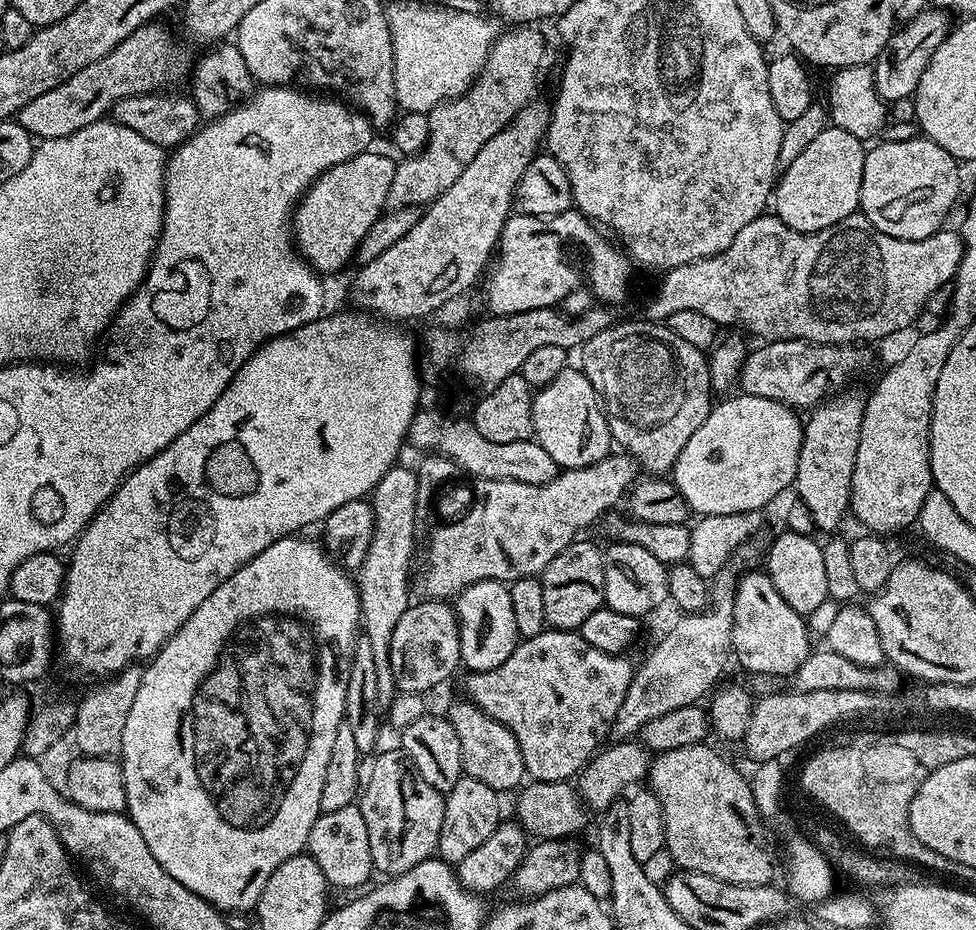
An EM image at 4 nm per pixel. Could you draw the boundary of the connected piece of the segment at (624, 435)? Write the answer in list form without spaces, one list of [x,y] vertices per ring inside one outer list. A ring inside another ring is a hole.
[[[647,318],[632,320],[629,324],[613,323],[611,328],[594,334],[590,342],[579,349],[578,361],[584,377],[592,383],[608,418],[612,439],[621,444],[623,451],[648,474],[668,474],[682,454],[682,446],[690,442],[690,434],[706,422],[714,407],[712,379],[708,369],[708,356],[701,349],[690,346],[668,329],[667,323]]]

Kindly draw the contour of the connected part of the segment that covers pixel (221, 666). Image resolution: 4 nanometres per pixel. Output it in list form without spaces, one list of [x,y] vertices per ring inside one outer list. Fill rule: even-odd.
[[[293,534],[266,546],[266,550],[262,550],[262,554],[258,554],[253,560],[242,565],[230,578],[226,578],[226,582],[222,582],[222,586],[218,586],[218,590],[214,590],[214,594],[210,594],[210,598],[206,598],[206,602],[202,602],[202,606],[198,606],[198,610],[194,610],[190,619],[160,647],[160,651],[155,656],[147,661],[146,667],[142,671],[142,682],[138,686],[138,694],[134,698],[134,706],[130,706],[130,714],[126,718],[126,730],[122,730],[119,759],[124,765],[126,802],[128,803],[126,814],[132,819],[134,826],[138,826],[146,846],[150,846],[150,854],[154,854],[154,858],[158,858],[162,870],[166,870],[166,874],[178,878],[178,882],[182,882],[182,886],[186,886],[186,890],[198,894],[198,898],[210,902],[225,914],[231,914],[231,912],[251,913],[256,907],[258,898],[262,898],[262,890],[265,888],[267,880],[270,879],[270,874],[274,874],[274,870],[278,870],[278,866],[282,866],[282,862],[286,862],[286,858],[301,855],[307,849],[310,830],[321,814],[322,782],[326,782],[326,765],[330,762],[330,746],[334,746],[334,738],[338,735],[338,726],[345,723],[346,686],[352,665],[352,652],[356,649],[358,629],[362,624],[360,589],[356,587],[353,577],[339,563],[334,562],[333,557],[325,551],[319,539],[299,540],[300,538],[299,535]]]

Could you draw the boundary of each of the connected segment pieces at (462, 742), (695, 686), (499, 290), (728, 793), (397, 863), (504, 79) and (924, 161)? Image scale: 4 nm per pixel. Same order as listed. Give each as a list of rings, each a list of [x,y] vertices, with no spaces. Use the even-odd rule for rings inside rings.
[[[459,698],[446,709],[448,721],[454,726],[454,734],[458,734],[458,746],[462,746],[462,766],[464,775],[478,778],[478,782],[486,782],[498,794],[505,794],[513,788],[519,789],[526,780],[526,769],[520,743],[514,734],[502,722],[490,718],[467,698]]]
[[[739,549],[732,560],[711,579],[706,611],[685,613],[653,648],[646,660],[635,669],[626,698],[611,724],[609,741],[620,743],[639,735],[650,720],[686,705],[695,705],[719,683],[732,647],[733,610],[741,568],[752,558],[748,549]],[[738,566],[742,566],[740,569]],[[720,677],[720,678],[719,678]]]
[[[575,210],[547,218],[509,215],[500,235],[494,266],[487,269],[483,281],[487,311],[494,316],[505,316],[522,310],[555,308],[572,291],[583,288],[609,306],[622,303],[632,284],[634,264],[628,258],[604,260],[603,235],[605,233],[593,221]]]
[[[707,743],[682,746],[666,750],[651,761],[647,783],[650,791],[662,802],[662,814],[666,818],[664,846],[672,855],[672,863],[685,872],[706,874],[722,882],[758,886],[771,884],[776,876],[776,848],[764,829],[765,821],[756,809],[749,777],[743,776],[728,760],[723,760]]]
[[[403,751],[382,752],[375,757],[377,760],[372,764],[372,773],[369,776],[367,773],[366,783],[358,796],[358,807],[362,810],[362,818],[366,818],[366,834],[370,834],[373,869],[377,873],[388,872],[384,874],[394,877],[401,876],[406,870],[418,866],[418,862],[429,859],[436,852],[438,834],[442,830],[444,796],[416,773],[411,760]]]
[[[516,26],[511,29],[513,32],[505,31],[497,36],[486,58],[484,68],[472,81],[472,87],[465,90],[462,95],[456,96],[453,100],[444,101],[427,113],[430,122],[430,138],[420,151],[405,155],[397,163],[394,182],[390,182],[388,191],[387,207],[389,209],[412,210],[417,207],[415,204],[427,206],[446,190],[450,190],[450,186],[454,186],[454,181],[458,179],[458,174],[462,174],[462,170],[466,170],[466,166],[474,162],[474,154],[478,154],[478,150],[482,150],[482,146],[486,146],[486,142],[494,138],[494,134],[501,132],[518,114],[518,110],[525,108],[535,97],[532,95],[536,92],[536,75],[544,64],[544,36],[532,28],[535,27]]]
[[[919,134],[912,141],[906,142],[884,140],[877,148],[869,147],[864,153],[859,211],[875,228],[882,230],[882,234],[890,234],[890,238],[930,238],[945,227],[944,219],[951,214],[960,196],[960,168],[957,160],[942,150],[942,146],[923,135]]]

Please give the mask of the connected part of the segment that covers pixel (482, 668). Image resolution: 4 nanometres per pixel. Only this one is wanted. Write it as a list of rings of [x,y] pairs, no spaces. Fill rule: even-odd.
[[[502,580],[474,582],[455,597],[456,617],[460,619],[460,658],[468,672],[485,672],[502,666],[521,639],[514,622],[509,585]]]

